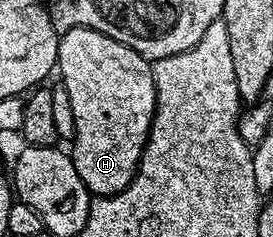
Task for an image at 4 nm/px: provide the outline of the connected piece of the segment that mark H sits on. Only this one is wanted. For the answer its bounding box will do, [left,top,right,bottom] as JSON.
[57,28,157,196]

